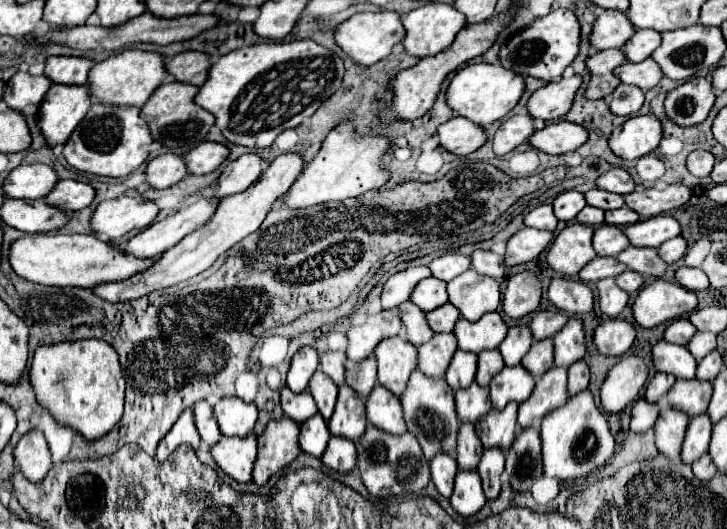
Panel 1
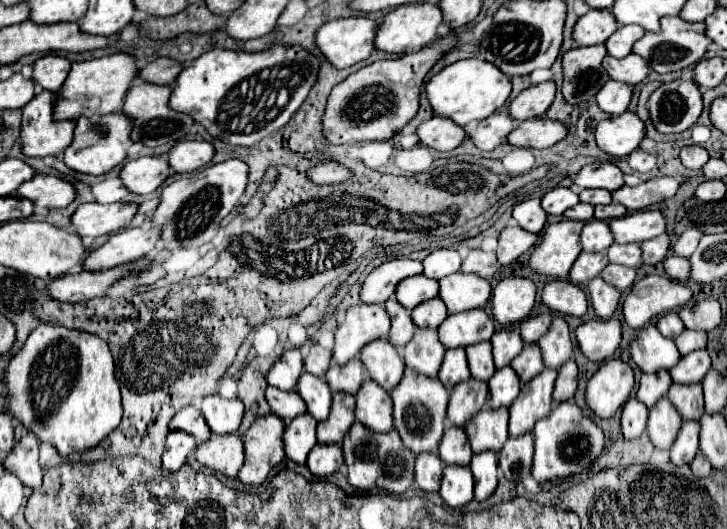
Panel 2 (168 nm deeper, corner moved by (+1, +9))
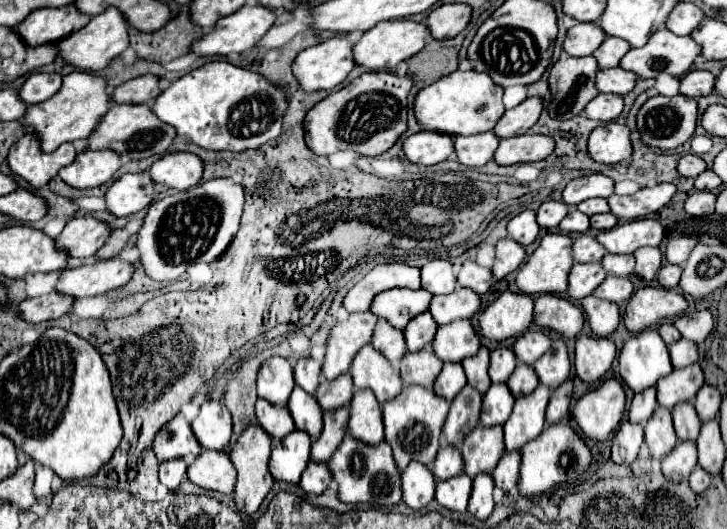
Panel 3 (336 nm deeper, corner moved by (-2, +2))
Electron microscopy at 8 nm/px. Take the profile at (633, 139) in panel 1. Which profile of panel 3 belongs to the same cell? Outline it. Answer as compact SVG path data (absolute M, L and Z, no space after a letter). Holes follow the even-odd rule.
M614 121L596 127L588 139L588 153L596 163L604 165L628 161L632 157L628 127Z

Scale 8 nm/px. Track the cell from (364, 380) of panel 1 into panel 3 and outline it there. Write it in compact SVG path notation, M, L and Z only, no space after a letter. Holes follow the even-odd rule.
M344 373L336 377L336 381L324 381L320 379L320 385L316 389L316 399L322 411L334 411L340 407L348 407L348 401L352 401L354 385L350 373Z

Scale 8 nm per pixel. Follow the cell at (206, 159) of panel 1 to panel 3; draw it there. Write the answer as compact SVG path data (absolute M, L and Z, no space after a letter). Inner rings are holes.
M166 153L150 167L150 179L158 187L186 191L202 179L204 163L194 153Z

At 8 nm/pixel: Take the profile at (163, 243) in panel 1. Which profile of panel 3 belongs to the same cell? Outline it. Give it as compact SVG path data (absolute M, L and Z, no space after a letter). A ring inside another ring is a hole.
M108 259L96 265L82 265L60 273L56 291L72 299L96 297L128 283L134 267L124 261Z

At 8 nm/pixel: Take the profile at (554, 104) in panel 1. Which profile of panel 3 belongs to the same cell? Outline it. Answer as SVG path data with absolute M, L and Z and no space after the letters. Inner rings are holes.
M530 97L522 101L518 107L508 109L494 127L498 139L508 139L514 135L524 135L540 117L542 113L542 99Z

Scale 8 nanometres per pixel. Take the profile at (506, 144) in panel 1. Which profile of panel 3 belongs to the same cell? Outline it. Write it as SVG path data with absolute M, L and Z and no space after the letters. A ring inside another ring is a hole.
M492 131L486 133L476 133L468 137L454 137L454 159L466 167L482 167L486 165L496 147L498 147L498 137Z

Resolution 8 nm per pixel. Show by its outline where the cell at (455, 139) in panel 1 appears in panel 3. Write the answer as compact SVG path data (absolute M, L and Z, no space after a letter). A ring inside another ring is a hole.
M418 131L402 143L402 153L410 163L430 167L452 155L452 137L444 137L444 133Z

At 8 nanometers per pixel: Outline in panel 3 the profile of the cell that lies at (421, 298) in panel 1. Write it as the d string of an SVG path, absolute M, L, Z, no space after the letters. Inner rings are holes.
M392 289L382 291L372 299L370 311L378 319L386 319L394 329L404 329L408 321L424 311L428 311L432 295L424 289Z

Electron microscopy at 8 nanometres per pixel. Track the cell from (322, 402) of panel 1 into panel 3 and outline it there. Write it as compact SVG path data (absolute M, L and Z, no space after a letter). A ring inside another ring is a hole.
M298 385L294 387L290 399L288 399L288 411L292 415L294 427L298 431L306 431L312 441L320 435L322 429L322 411L316 405L316 397L310 393L304 393Z

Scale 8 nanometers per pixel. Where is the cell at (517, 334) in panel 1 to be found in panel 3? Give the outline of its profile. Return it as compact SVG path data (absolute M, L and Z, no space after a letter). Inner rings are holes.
M498 347L490 353L488 375L490 375L492 383L504 383L510 377L510 373L514 371L514 367L516 367L516 355L510 349Z

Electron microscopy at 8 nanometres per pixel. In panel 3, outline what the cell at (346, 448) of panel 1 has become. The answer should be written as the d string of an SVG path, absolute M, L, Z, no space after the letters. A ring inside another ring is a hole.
M310 461L308 467L306 467L304 473L302 473L300 487L302 487L306 493L310 493L310 495L320 495L322 491L328 489L330 481L332 481L332 477L330 477L330 473L328 473L326 463L316 465L314 461Z

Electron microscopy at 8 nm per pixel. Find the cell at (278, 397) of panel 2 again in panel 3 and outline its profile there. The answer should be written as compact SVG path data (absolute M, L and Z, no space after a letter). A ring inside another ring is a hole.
M256 401L256 421L276 443L282 441L288 433L294 431L292 417L288 417L288 409L282 405L268 405L268 401Z

